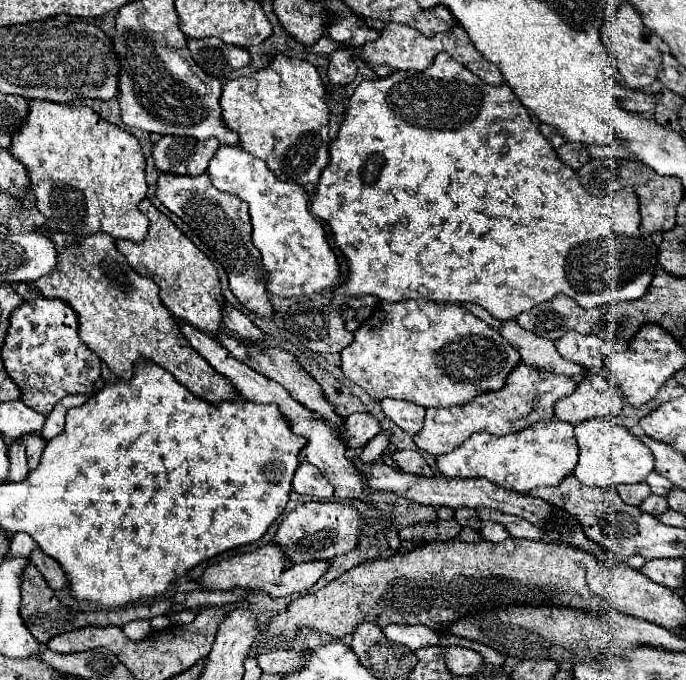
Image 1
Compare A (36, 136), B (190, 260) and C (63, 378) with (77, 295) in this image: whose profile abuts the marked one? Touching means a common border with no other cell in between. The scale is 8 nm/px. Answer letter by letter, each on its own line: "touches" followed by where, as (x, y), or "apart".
A: touches (85, 236)
B: touches (146, 277)
C: touches (78, 324)

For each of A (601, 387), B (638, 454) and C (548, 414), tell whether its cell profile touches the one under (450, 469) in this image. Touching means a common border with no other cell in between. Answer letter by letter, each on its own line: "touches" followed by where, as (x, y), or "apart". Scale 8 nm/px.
A: touches (565, 421)
B: touches (578, 450)
C: touches (495, 435)

